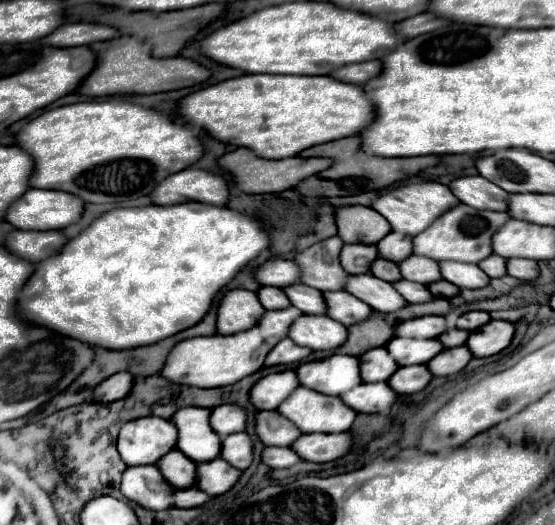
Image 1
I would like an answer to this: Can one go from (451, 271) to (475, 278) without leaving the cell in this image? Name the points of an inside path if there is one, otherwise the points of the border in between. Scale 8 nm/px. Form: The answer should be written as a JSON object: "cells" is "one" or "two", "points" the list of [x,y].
{"cells":"one","points":[[463,270]]}

